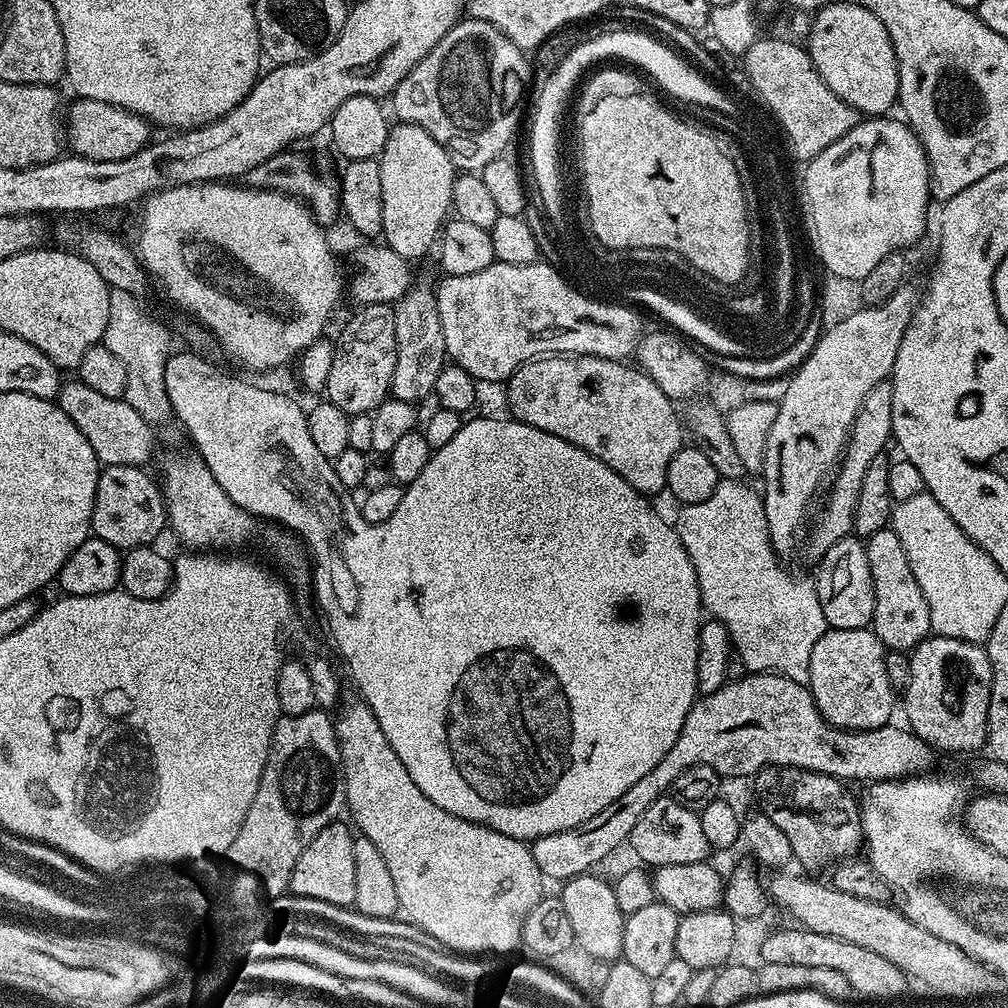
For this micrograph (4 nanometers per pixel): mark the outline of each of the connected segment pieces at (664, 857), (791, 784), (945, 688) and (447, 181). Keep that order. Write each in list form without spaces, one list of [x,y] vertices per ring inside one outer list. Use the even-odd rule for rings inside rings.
[[[668,794],[658,797],[654,806],[650,806],[650,810],[638,818],[638,826],[634,826],[630,837],[631,844],[637,858],[641,860],[637,861],[652,870],[662,866],[686,866],[690,862],[702,864],[709,859],[710,853],[699,815]]]
[[[763,768],[754,777],[756,796],[760,799],[759,811],[764,812],[770,821],[786,834],[793,848],[795,863],[804,868],[824,868],[835,865],[857,855],[861,851],[864,831],[860,825],[860,806],[857,797],[847,792],[845,781],[835,780],[832,776],[818,774],[801,768]]]
[[[935,634],[912,649],[909,682],[902,688],[907,727],[944,752],[976,752],[988,742],[992,663],[981,645]]]
[[[397,123],[388,133],[386,146],[380,152],[382,170],[382,233],[383,243],[393,248],[398,255],[409,262],[420,260],[428,251],[433,251],[438,237],[450,216],[452,205],[452,187],[458,175],[458,169],[448,156],[448,151],[426,134],[417,124]]]

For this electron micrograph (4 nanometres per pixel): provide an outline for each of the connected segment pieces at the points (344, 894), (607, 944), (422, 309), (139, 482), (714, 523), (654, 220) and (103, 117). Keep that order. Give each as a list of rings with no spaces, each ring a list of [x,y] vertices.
[[[340,820],[332,821],[305,848],[291,872],[289,891],[293,895],[310,897],[343,907],[351,907],[355,903],[354,836],[349,825],[345,824]]]
[[[597,874],[575,876],[573,880],[563,881],[558,898],[566,906],[566,915],[570,917],[570,930],[574,944],[592,954],[594,958],[615,961],[622,953],[622,930],[624,918],[614,899],[614,890],[609,881],[604,881]]]
[[[413,283],[394,304],[394,338],[396,339],[396,365],[390,389],[398,400],[415,405],[433,395],[438,374],[445,366],[444,335],[442,318],[438,314],[435,287],[430,283]]]
[[[110,464],[96,477],[92,532],[121,550],[155,545],[168,522],[161,485],[157,481],[155,484],[144,471],[143,467]]]
[[[721,477],[706,501],[678,508],[674,527],[694,563],[701,607],[726,625],[741,665],[749,673],[778,673],[805,684],[811,651],[828,631],[830,618],[815,584],[808,578],[791,580],[778,565],[769,542],[763,497],[747,484]]]
[[[659,99],[652,100],[605,100],[588,120],[584,120],[584,132],[574,132],[580,143],[580,168],[584,171],[584,196],[588,199],[586,211],[593,233],[609,249],[626,248],[665,248],[680,255],[685,264],[692,264],[699,271],[720,283],[739,285],[745,279],[750,265],[748,259],[748,208],[744,205],[744,188],[740,185],[740,176],[736,173],[736,164],[716,145],[712,136],[699,132],[692,124],[679,120],[672,112],[667,112]]]
[[[83,98],[75,102],[77,104],[66,112],[66,140],[71,151],[77,156],[102,162],[118,162],[122,158],[130,158],[130,154],[138,154],[138,150],[145,148],[153,139],[153,125],[137,112],[131,112],[129,108]]]

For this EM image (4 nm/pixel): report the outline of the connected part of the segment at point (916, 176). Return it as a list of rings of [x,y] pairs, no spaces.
[[[861,119],[838,142],[807,161],[805,168],[802,200],[808,203],[808,236],[817,258],[824,263],[825,273],[860,281],[887,255],[907,250],[923,234],[930,205],[928,159],[920,139],[903,119]]]

